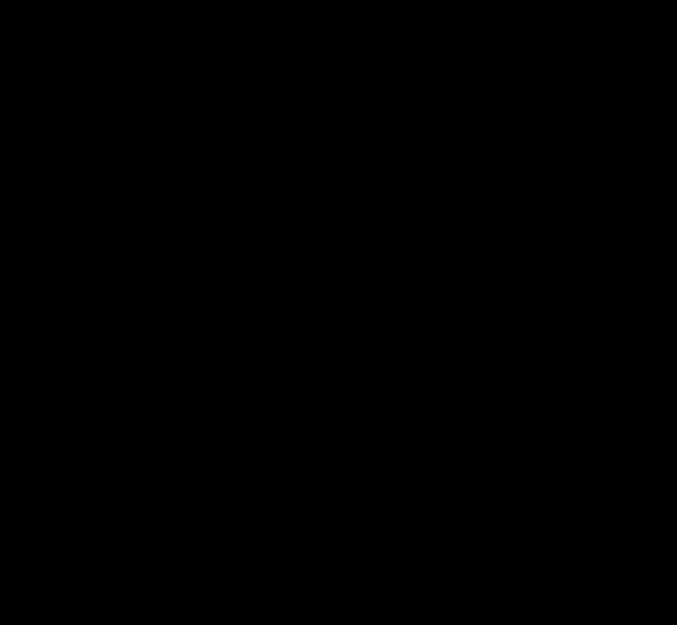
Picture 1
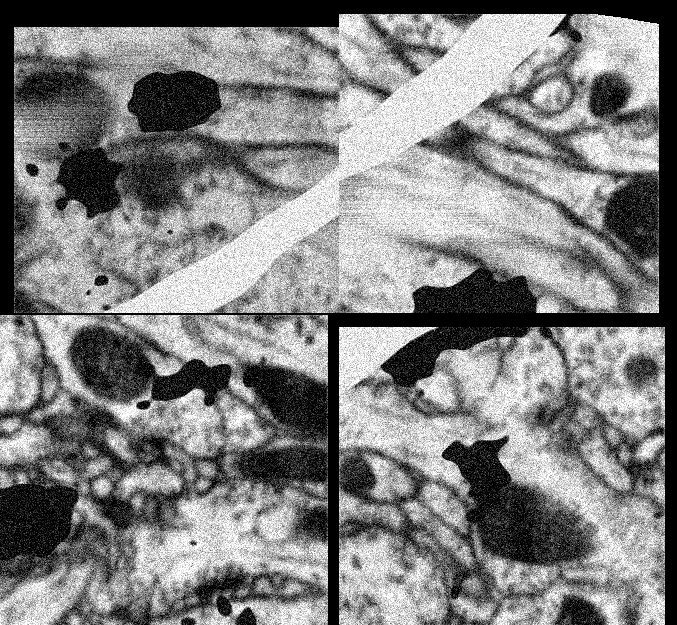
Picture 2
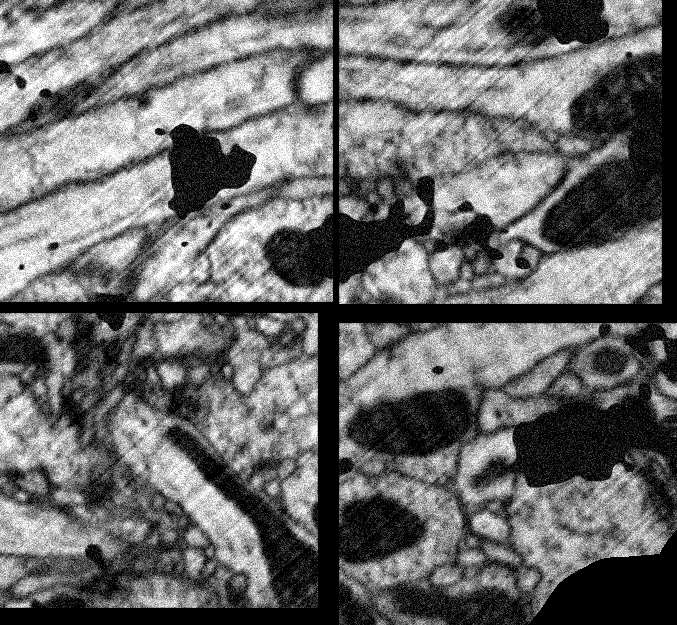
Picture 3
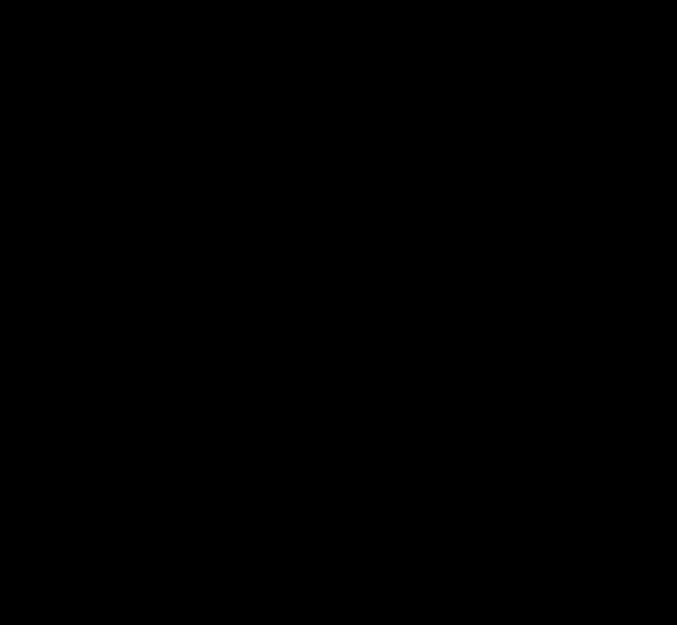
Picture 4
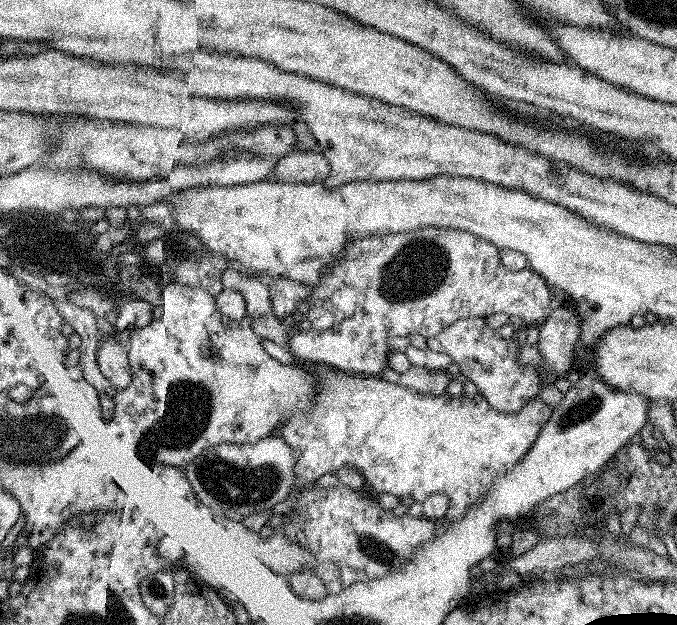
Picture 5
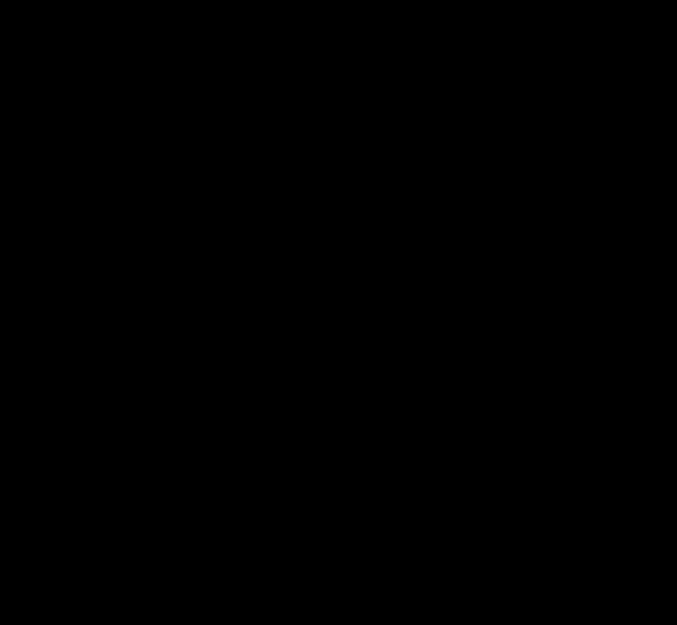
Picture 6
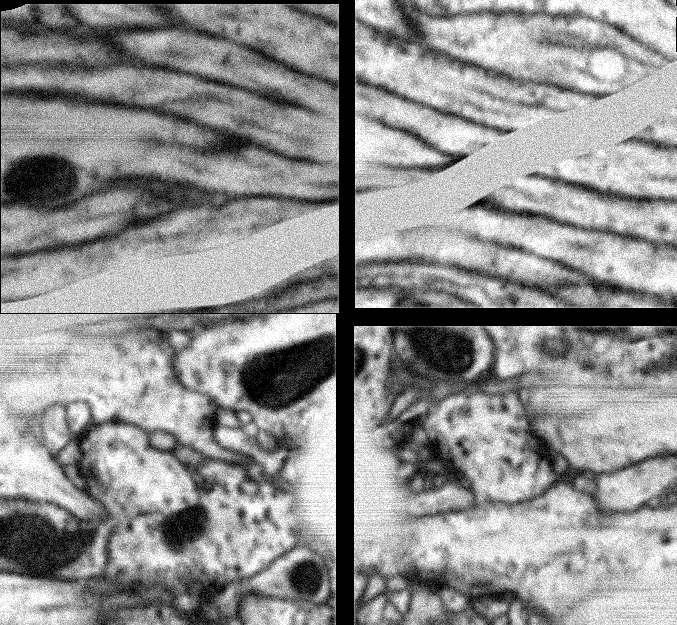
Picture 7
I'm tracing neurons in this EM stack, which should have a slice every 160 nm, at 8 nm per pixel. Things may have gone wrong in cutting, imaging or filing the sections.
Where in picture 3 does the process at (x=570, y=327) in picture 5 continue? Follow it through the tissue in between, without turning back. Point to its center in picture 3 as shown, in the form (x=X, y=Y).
(x=185, y=336)

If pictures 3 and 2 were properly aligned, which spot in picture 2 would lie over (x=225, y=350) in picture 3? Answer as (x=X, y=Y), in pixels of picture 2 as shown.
(x=25, y=460)

